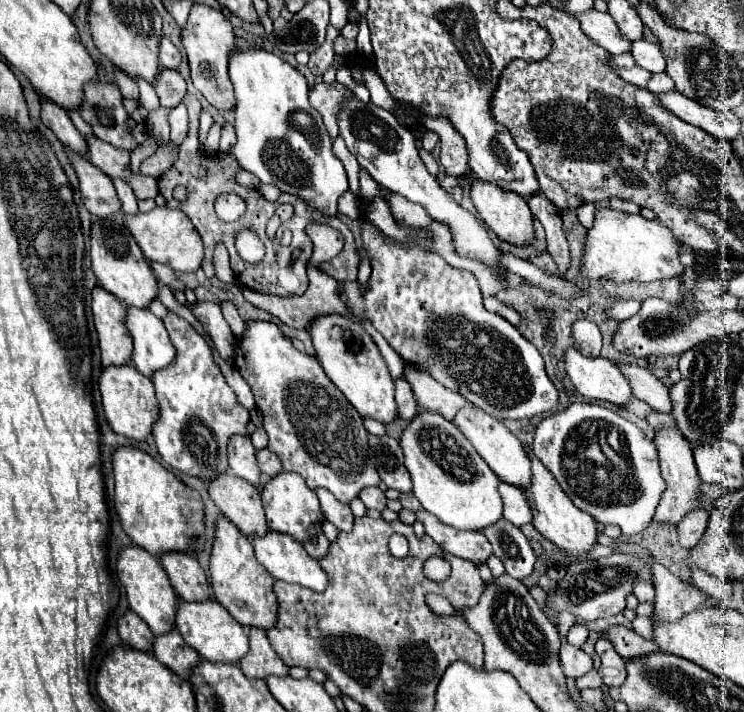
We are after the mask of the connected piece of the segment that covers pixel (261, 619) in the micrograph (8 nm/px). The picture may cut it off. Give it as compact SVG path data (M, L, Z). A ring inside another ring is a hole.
M227 518L215 522L215 538L209 556L211 586L217 602L243 626L259 626L263 630L275 626L277 598L273 594L273 576L255 560L253 546L245 534L239 534L237 526Z

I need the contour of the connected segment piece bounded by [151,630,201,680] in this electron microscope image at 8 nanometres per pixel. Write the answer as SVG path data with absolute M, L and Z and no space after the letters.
M177 630L155 636L151 652L159 662L169 666L175 674L179 674L185 680L191 676L191 666L195 666L201 660L199 654L183 642L183 636Z

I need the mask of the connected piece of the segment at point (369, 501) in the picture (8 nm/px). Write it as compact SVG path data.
M377 486L363 488L363 492L359 492L359 498L361 498L361 502L363 502L367 508L375 508L375 510L383 510L385 504L387 504L387 498L385 498L383 490L379 490Z

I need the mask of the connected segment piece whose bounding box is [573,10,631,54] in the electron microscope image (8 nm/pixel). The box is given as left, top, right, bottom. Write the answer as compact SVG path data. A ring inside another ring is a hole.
M587 10L587 14L573 14L579 20L581 30L609 54L625 54L631 48L631 42L619 32L617 24L607 12Z

